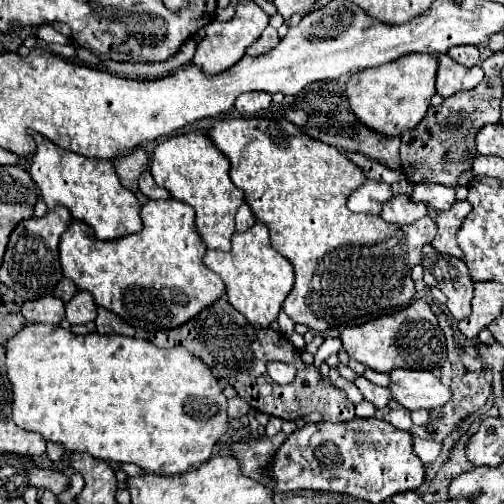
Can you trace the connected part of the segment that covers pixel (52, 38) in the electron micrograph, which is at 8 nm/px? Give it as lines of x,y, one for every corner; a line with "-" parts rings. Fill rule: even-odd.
42,25
37,33
37,36
50,43
59,43
63,45
69,44
69,37
66,37
59,32
57,32
51,25

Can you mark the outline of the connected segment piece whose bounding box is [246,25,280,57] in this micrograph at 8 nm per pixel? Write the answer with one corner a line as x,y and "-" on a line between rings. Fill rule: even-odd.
266,27
264,29
264,33
246,49
246,55
252,55
252,57
256,57
256,55
264,55
264,53
268,53
272,47
276,47
278,45
278,33
276,33
276,29
274,27

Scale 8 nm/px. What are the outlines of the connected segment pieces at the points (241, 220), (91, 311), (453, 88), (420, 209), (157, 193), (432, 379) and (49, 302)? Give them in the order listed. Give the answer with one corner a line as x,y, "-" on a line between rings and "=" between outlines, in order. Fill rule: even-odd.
242,203
236,213
236,231
246,231
252,227
252,223
256,223
256,217
254,217
252,209
246,203
=
78,291
66,303
66,321
72,325
84,325
96,319
96,303
88,291
=
438,55
438,63
440,67
436,75
436,93
444,99
458,91
470,91
484,77
484,71
480,67
460,67
448,55
=
394,195
392,199
388,199
388,203
384,203
380,217
388,223
406,225
406,223
414,223
416,219
424,217
426,213
428,213
426,205
412,203
408,195
=
144,171
144,173
140,175
138,185
140,185
140,191
142,191
148,199
170,199
170,193
168,193
164,187
158,187
158,185
156,185
156,181
154,181
152,175
150,175
150,171
=
396,369
390,373
392,399
402,403
408,411
436,409
448,403
452,397
450,389
430,371
=
52,295
26,301
22,307
22,315
26,323
50,323
58,325
64,319
64,303

